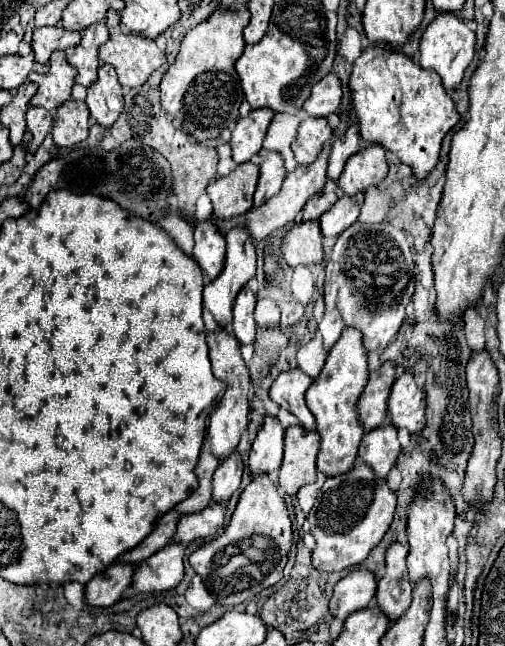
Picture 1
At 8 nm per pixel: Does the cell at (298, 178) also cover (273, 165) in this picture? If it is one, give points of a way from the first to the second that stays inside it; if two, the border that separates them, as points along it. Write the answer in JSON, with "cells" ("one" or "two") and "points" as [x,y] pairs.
{"cells":"two","points":[[252,208],[257,208],[269,201],[271,197],[278,195],[288,172]]}

